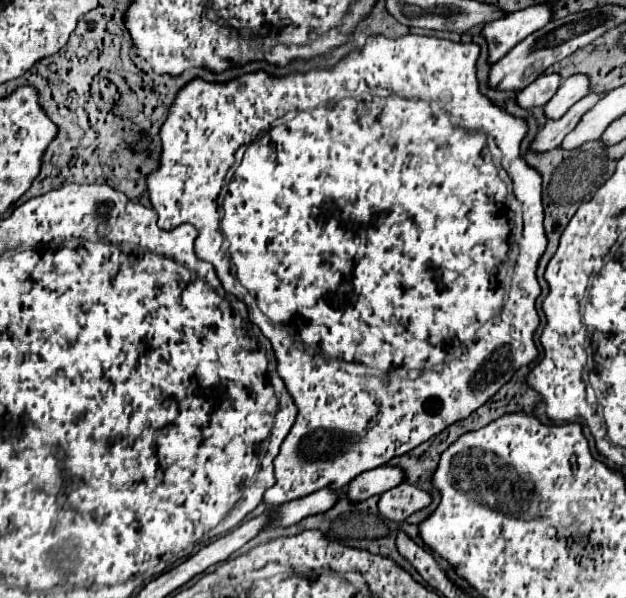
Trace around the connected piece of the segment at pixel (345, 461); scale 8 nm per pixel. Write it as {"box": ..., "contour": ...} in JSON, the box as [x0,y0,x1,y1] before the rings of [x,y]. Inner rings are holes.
{"box":[147,35,547,505],"contour":[[[375,35],[375,37],[371,37],[371,39],[367,41],[367,45],[365,45],[363,51],[359,51],[359,53],[357,53],[357,51],[349,53],[339,65],[335,65],[335,67],[329,69],[329,71],[313,69],[313,71],[309,71],[309,73],[305,73],[305,75],[299,75],[299,73],[297,73],[297,75],[287,75],[287,77],[281,77],[281,79],[273,79],[273,77],[265,75],[263,71],[257,71],[257,73],[251,73],[251,75],[243,75],[243,77],[239,77],[239,79],[235,79],[235,81],[231,81],[231,83],[205,83],[203,79],[195,79],[195,81],[187,83],[187,85],[177,93],[177,97],[175,97],[175,103],[173,103],[173,107],[171,107],[171,113],[169,113],[165,125],[161,127],[161,141],[163,141],[161,165],[159,165],[157,171],[153,171],[153,173],[147,177],[147,189],[149,189],[149,197],[151,197],[151,203],[153,203],[153,209],[155,209],[157,215],[159,215],[159,227],[171,231],[171,229],[179,227],[181,223],[191,223],[191,225],[195,225],[195,227],[199,229],[199,237],[197,237],[197,241],[195,241],[195,253],[196,255],[199,255],[199,259],[205,257],[205,261],[209,261],[209,263],[213,265],[225,291],[229,293],[229,289],[235,289],[235,287],[241,287],[241,285],[245,285],[245,287],[249,289],[249,293],[253,295],[251,301],[245,301],[245,303],[249,305],[249,321],[255,323],[255,325],[263,331],[263,335],[271,341],[273,351],[275,351],[275,357],[277,357],[277,373],[279,373],[279,377],[285,381],[285,385],[287,385],[287,389],[289,389],[289,393],[291,393],[291,397],[293,397],[293,401],[295,401],[295,405],[297,405],[297,409],[299,409],[297,421],[295,421],[295,425],[291,427],[289,435],[285,437],[279,455],[275,457],[275,479],[277,479],[277,483],[275,483],[271,489],[267,489],[267,493],[265,493],[265,503],[267,503],[267,505],[283,505],[283,503],[287,503],[287,501],[293,501],[293,499],[305,497],[305,495],[309,495],[309,493],[313,493],[313,491],[319,491],[319,489],[323,489],[323,487],[331,487],[331,489],[337,489],[337,491],[339,491],[345,483],[349,483],[351,479],[355,479],[355,477],[361,475],[363,471],[369,471],[369,469],[375,469],[375,467],[381,467],[381,465],[389,463],[393,457],[399,457],[399,455],[403,455],[403,453],[415,449],[417,445],[421,445],[421,443],[425,443],[427,439],[431,439],[433,435],[441,433],[445,427],[453,425],[455,421],[461,421],[461,419],[469,417],[469,415],[471,415],[475,409],[479,409],[487,399],[491,399],[491,397],[493,397],[493,395],[495,395],[495,393],[497,393],[497,391],[499,391],[499,389],[501,389],[501,387],[513,377],[513,373],[515,373],[521,365],[527,365],[527,363],[531,363],[531,361],[537,357],[537,347],[535,347],[535,343],[533,343],[533,333],[535,333],[535,329],[539,327],[539,315],[537,315],[537,311],[535,311],[535,299],[539,297],[541,287],[539,287],[539,283],[537,283],[535,269],[537,269],[537,261],[539,261],[539,257],[543,255],[543,251],[545,251],[545,247],[547,247],[547,237],[545,237],[545,231],[543,231],[541,175],[539,175],[535,169],[527,167],[527,163],[521,159],[519,145],[521,145],[521,139],[523,139],[525,133],[527,133],[527,123],[525,123],[523,119],[517,119],[517,117],[511,117],[511,115],[507,117],[507,113],[505,113],[503,109],[495,107],[487,97],[483,97],[483,95],[479,93],[477,71],[475,71],[477,57],[479,57],[479,45],[475,45],[475,43],[453,43],[453,41],[449,41],[449,39],[421,37],[421,35],[405,35],[405,37],[397,37],[397,39],[385,39],[385,37],[377,37],[377,35]],[[289,111],[297,111],[295,117],[291,117],[289,121],[287,121],[287,119],[281,119],[281,117],[287,115]],[[483,133],[495,137],[495,143],[497,143],[497,147],[501,149],[501,167],[509,173],[509,177],[511,177],[511,181],[513,181],[513,195],[515,195],[515,199],[521,203],[521,211],[523,211],[523,237],[521,237],[519,243],[517,243],[517,245],[519,245],[519,257],[517,257],[517,261],[515,261],[515,271],[513,271],[513,277],[511,277],[509,297],[507,297],[505,305],[503,305],[503,293],[505,293],[505,291],[503,291],[501,283],[503,283],[503,280],[505,280],[507,276],[508,266],[512,264],[508,257],[508,252],[511,249],[511,241],[513,241],[513,239],[511,239],[511,217],[499,215],[501,212],[501,204],[503,203],[503,196],[507,195],[507,187],[498,176],[498,167],[493,161],[491,153],[489,153],[487,137],[485,137]],[[241,145],[248,146],[243,159],[237,168],[237,173],[235,173],[235,185],[228,185],[227,197],[225,197],[225,203],[222,204],[224,215],[221,220],[221,229],[219,229],[217,197],[219,197],[219,193],[221,193],[221,187],[223,187],[223,181],[225,181],[225,175],[227,175],[229,167],[235,163],[235,153],[237,153],[237,149],[239,149]],[[221,230],[222,232],[225,231],[225,235],[227,235],[227,239],[229,239],[229,255],[231,255],[231,259],[229,259],[229,255],[221,249],[221,245],[223,245],[223,235],[221,235]],[[231,261],[233,261],[233,265],[235,265],[235,269],[237,269],[237,277],[233,277],[233,273],[231,273]],[[489,319],[493,319],[493,321],[489,323],[489,327],[485,327],[485,335],[483,335],[481,339],[477,339],[475,343],[469,343],[469,345],[465,347],[465,351],[463,351],[461,357],[457,357],[457,359],[453,359],[451,363],[443,365],[443,357],[445,357],[445,353],[447,353],[449,343],[465,345],[467,341],[473,341],[477,329],[479,329],[485,321],[489,321]],[[347,363],[361,363],[361,365],[367,365],[367,367],[381,369],[381,371],[385,371],[385,373],[389,373],[389,371],[393,371],[393,369],[397,369],[397,367],[403,367],[403,369],[415,369],[415,371],[421,371],[421,369],[435,369],[435,371],[431,371],[431,375],[421,375],[421,377],[417,377],[417,379],[413,379],[413,381],[411,381],[411,379],[405,379],[405,381],[399,381],[397,385],[395,385],[395,383],[387,383],[387,385],[383,385],[383,383],[371,383],[371,379],[363,379],[361,375],[353,375],[353,373],[349,373],[347,367],[345,367]],[[331,435],[339,435],[339,447],[331,447],[331,443],[335,443],[335,439],[331,439]]]}

